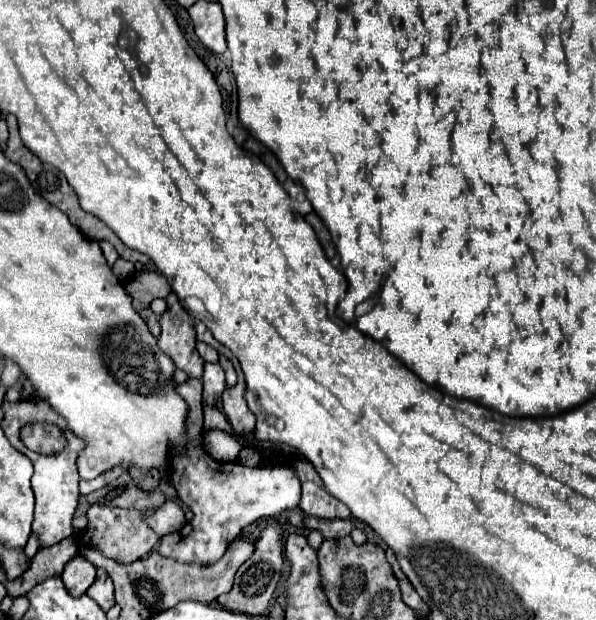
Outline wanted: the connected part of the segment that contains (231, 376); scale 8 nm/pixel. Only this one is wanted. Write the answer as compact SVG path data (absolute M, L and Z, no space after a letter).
M220 356L220 366L222 366L222 368L224 368L224 372L226 372L226 384L232 388L232 386L236 384L236 380L238 380L236 370L234 370L234 366L232 366L232 362L230 362L226 356Z

